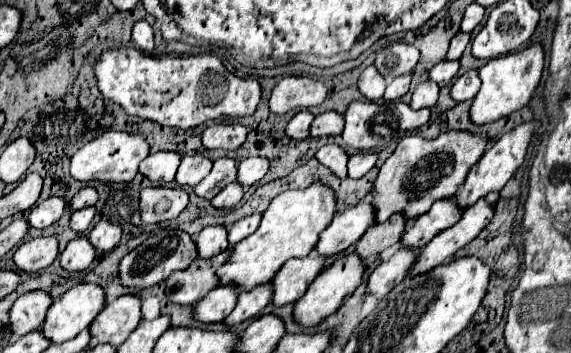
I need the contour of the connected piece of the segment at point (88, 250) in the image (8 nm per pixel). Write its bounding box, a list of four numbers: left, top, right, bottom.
[60,234,96,272]

